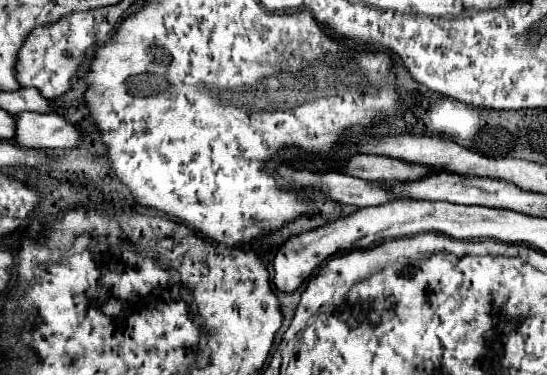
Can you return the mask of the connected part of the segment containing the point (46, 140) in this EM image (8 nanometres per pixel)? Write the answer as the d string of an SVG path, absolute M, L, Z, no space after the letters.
M16 114L16 142L26 148L76 148L82 132L58 114Z

